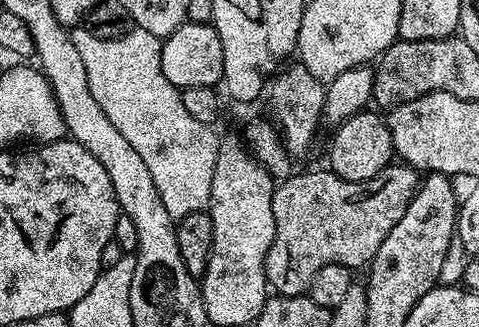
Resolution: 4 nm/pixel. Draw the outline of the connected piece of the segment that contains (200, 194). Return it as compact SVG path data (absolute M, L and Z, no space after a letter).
M138 26L119 38L100 38L87 28L74 29L72 36L83 59L91 96L107 112L107 120L139 152L143 164L147 164L151 180L159 188L163 208L175 220L205 210L211 196L211 176L215 176L219 134L183 108L181 90L163 74L162 39Z

